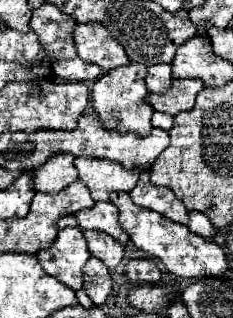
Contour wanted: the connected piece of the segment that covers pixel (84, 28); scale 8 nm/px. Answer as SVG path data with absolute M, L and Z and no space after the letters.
M78 23L74 29L74 45L80 59L96 63L104 71L130 63L122 45L102 27L102 23Z

